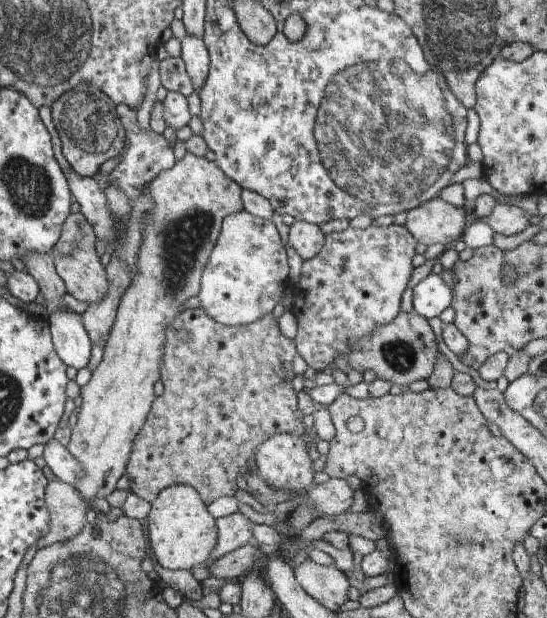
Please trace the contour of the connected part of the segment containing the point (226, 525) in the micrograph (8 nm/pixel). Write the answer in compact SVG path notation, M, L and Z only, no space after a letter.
M239 511L216 520L218 528L217 544L211 556L206 560L205 566L224 557L227 553L236 551L253 541L251 532L252 522Z

